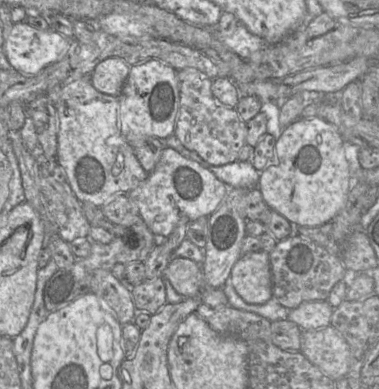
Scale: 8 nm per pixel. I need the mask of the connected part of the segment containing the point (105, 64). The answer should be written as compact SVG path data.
M119 57L106 58L92 72L93 87L101 93L119 96L128 77L130 67Z

